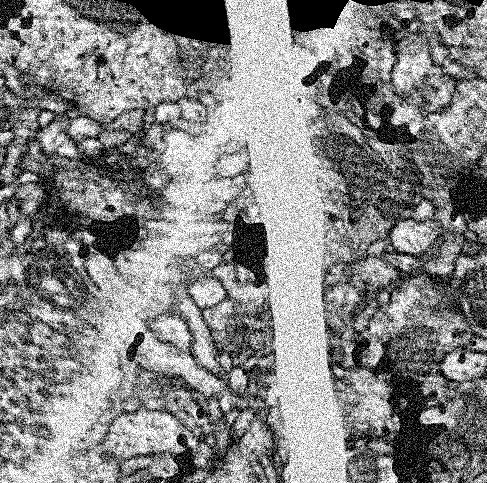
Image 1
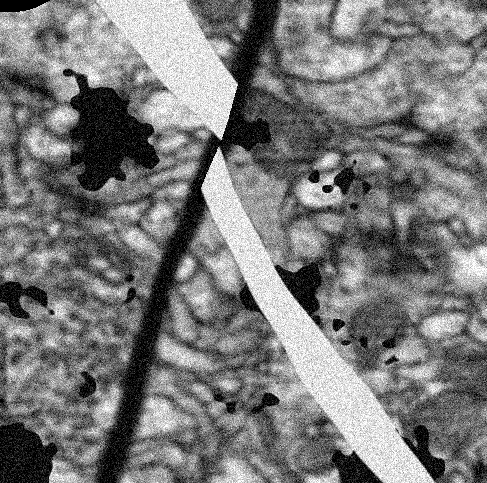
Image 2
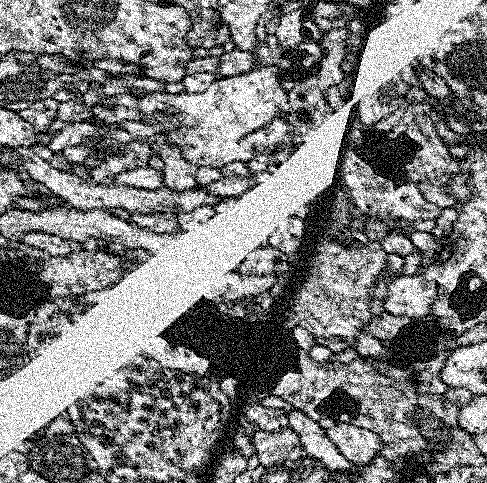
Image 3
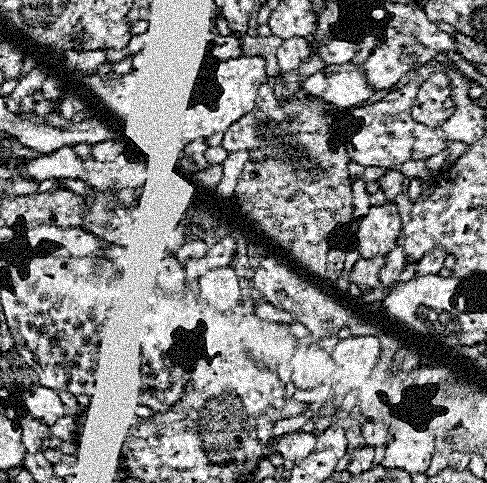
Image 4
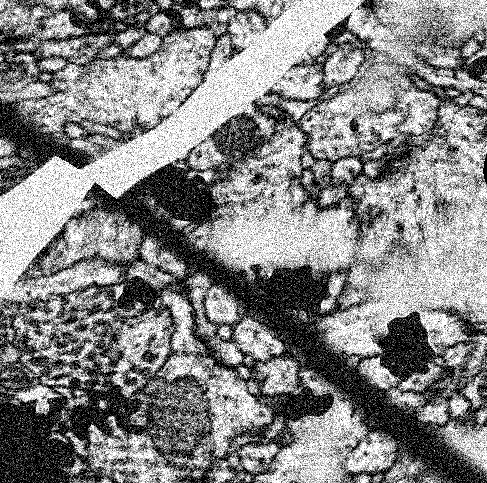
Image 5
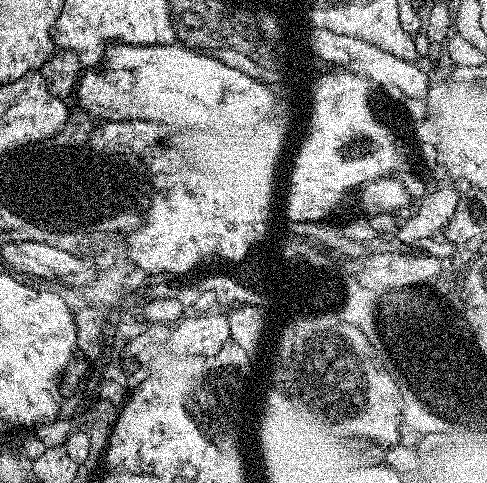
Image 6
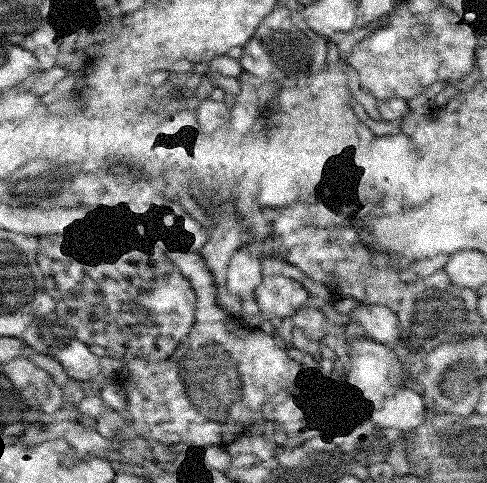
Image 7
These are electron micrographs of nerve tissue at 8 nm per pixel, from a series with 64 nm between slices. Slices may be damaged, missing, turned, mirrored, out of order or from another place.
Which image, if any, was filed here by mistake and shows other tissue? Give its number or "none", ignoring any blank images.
6

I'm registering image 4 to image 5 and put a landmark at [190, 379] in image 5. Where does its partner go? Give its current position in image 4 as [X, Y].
[227, 385]

